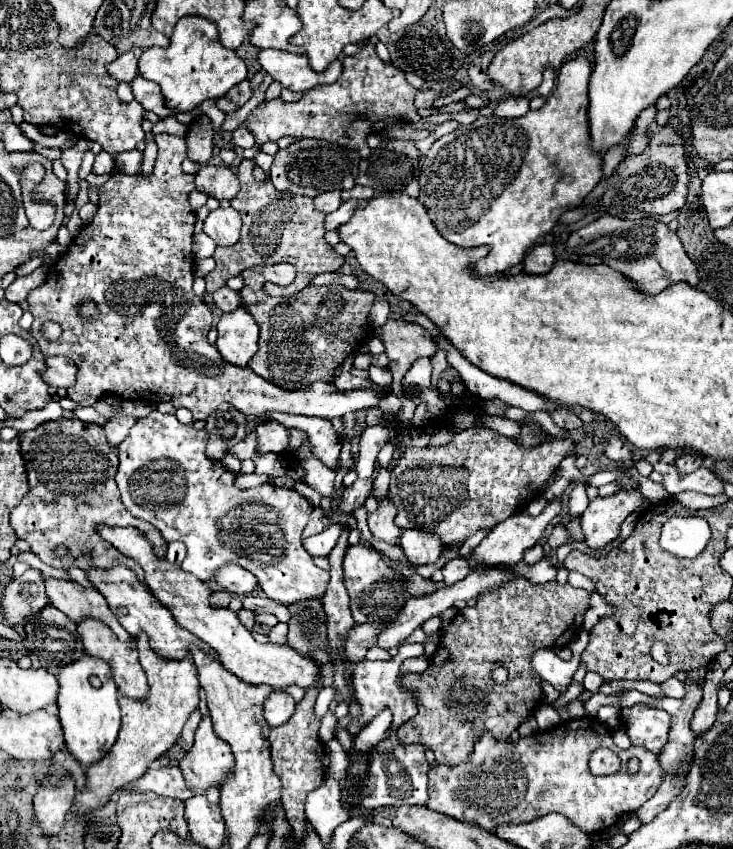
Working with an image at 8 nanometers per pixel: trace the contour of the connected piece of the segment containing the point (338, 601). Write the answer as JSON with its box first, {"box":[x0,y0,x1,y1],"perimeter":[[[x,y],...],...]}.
{"box":[324,530,356,642],"perimeter":[[[348,530],[342,532],[338,544],[334,546],[334,550],[330,552],[328,560],[330,560],[330,582],[328,582],[328,590],[324,594],[324,612],[328,618],[328,638],[332,638],[332,642],[336,642],[336,638],[340,638],[340,634],[344,634],[344,630],[350,630],[356,622],[350,614],[348,608],[348,592],[344,586],[344,572],[342,572],[342,560],[344,554],[348,550]]]}

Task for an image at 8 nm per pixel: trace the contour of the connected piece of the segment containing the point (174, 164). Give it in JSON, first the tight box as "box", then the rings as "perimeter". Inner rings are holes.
{"box":[28,134,390,420],"perimeter":[[[158,134],[154,140],[158,144],[158,158],[152,176],[144,178],[114,174],[98,190],[100,204],[94,220],[82,228],[82,232],[72,240],[70,248],[50,268],[46,282],[28,294],[28,306],[34,316],[32,338],[36,338],[40,352],[46,358],[68,356],[78,366],[78,380],[74,386],[68,388],[68,398],[72,398],[80,406],[92,406],[106,392],[120,396],[122,400],[144,398],[156,404],[168,400],[176,408],[188,408],[196,420],[206,420],[224,402],[240,410],[244,416],[260,416],[264,412],[276,410],[328,420],[360,408],[376,406],[378,396],[390,388],[376,386],[342,392],[334,384],[314,382],[302,390],[282,390],[254,374],[250,368],[226,364],[220,358],[218,350],[208,344],[204,332],[208,332],[212,326],[212,312],[208,310],[204,300],[192,292],[192,240],[196,214],[188,204],[188,194],[194,190],[194,178],[190,174],[184,174],[180,168],[182,160],[186,158],[186,140],[172,134]],[[84,296],[92,296],[92,300],[98,304],[98,324],[80,324],[76,306]],[[46,320],[56,320],[62,324],[62,336],[52,344],[48,344],[48,340],[44,340],[40,334],[40,328]]]}

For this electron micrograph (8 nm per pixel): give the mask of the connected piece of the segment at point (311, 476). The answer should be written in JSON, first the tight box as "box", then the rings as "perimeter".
{"box":[296,440,336,496],"perimeter":[[[304,440],[304,444],[299,448],[296,458],[298,458],[298,464],[306,470],[304,480],[312,486],[318,486],[322,490],[322,496],[332,496],[332,484],[334,484],[336,472],[330,470],[324,462],[320,462],[314,456],[312,446],[308,440]]]}

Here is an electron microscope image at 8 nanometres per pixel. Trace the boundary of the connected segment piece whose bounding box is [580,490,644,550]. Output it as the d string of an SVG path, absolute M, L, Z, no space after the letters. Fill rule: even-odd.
M640 490L594 498L580 516L584 544L590 550L604 550L620 534L620 524L642 504L644 496Z

